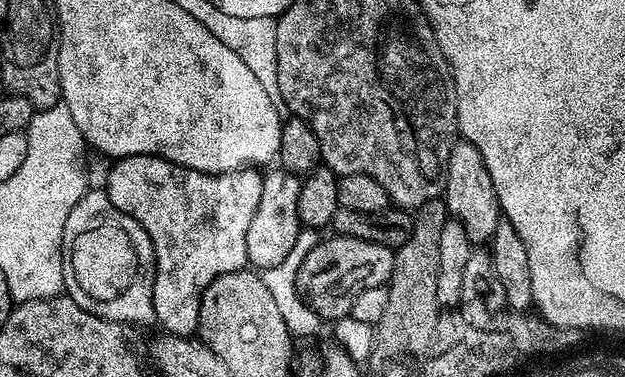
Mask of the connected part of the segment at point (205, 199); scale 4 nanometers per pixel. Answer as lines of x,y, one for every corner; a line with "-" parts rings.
151,154
128,156
113,163
104,189
108,200
120,212
136,219
148,232
154,249
154,320
163,326
167,335
191,337
198,328
198,313
202,294
216,280
228,272
236,272
247,265
246,241
248,224
260,204
262,174
257,169
233,170
227,174
201,174
172,164

